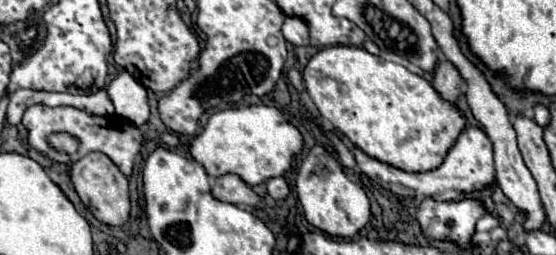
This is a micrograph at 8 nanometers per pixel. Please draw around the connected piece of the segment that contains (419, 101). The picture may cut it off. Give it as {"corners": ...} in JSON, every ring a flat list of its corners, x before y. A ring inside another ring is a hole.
{"corners":[[324,47,308,61,304,69,304,85,322,119,328,119,368,157,402,171,432,171,434,167,440,167,466,127,466,115,454,103,442,99,424,77,410,73,402,65,384,61,368,53,364,47]]}

